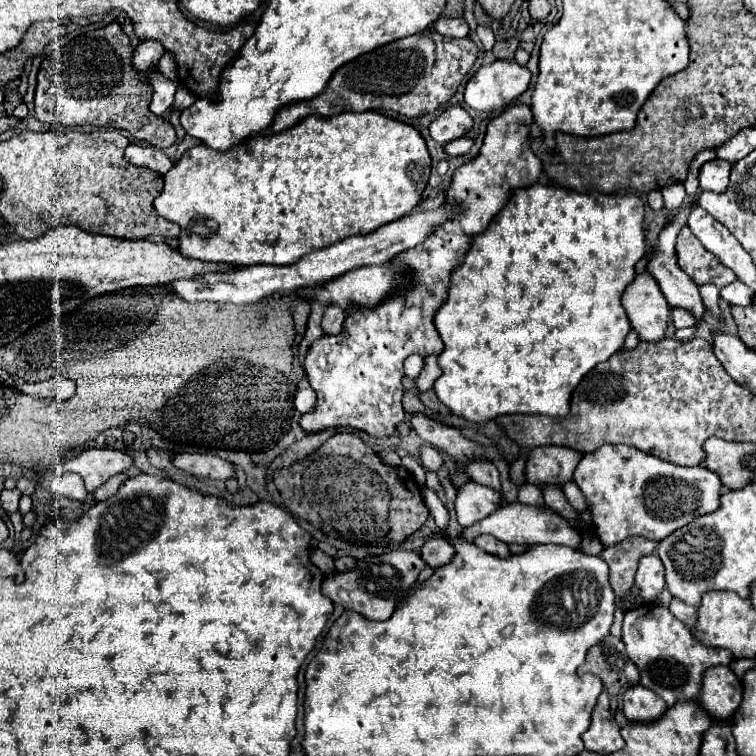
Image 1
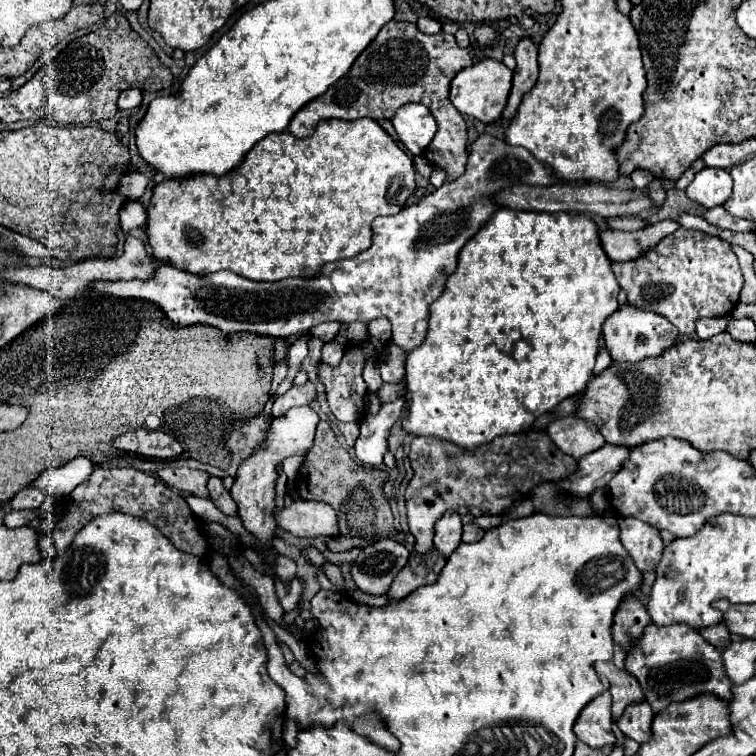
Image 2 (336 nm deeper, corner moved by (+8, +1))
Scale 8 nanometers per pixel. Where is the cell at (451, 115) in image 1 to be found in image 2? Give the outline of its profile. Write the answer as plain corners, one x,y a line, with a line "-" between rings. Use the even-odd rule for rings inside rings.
404,104
396,110
392,124
402,144
414,154
422,154
436,136
438,124
424,104

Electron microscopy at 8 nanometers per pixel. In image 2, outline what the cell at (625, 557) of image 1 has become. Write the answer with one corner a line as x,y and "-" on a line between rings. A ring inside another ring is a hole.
628,594
616,610
614,624
612,624
612,636
628,652
632,638
642,636
648,624
650,624
650,616
646,612
646,606
634,594

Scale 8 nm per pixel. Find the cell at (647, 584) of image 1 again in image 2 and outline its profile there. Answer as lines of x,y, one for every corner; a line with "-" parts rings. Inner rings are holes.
620,518
620,540
640,572
652,572
662,556
658,530
636,518

